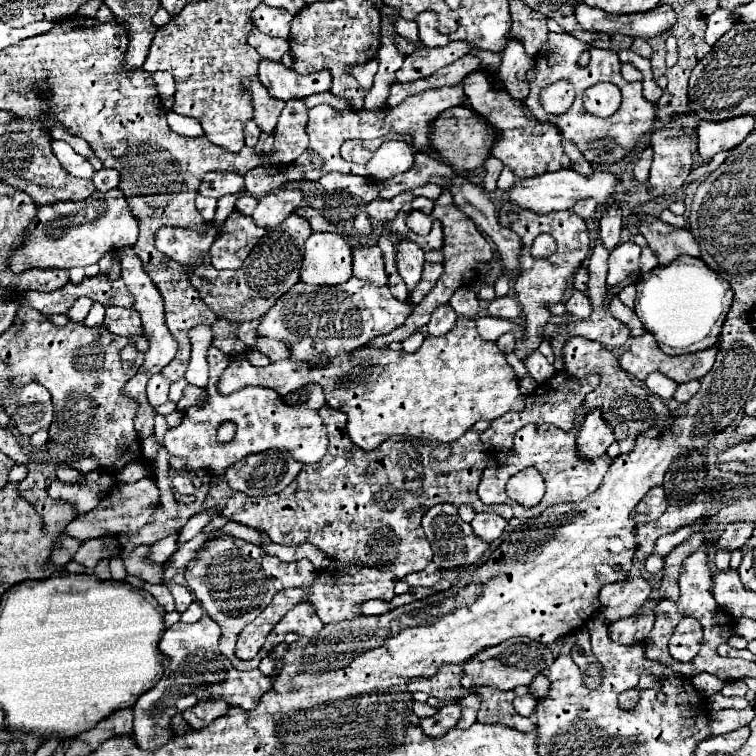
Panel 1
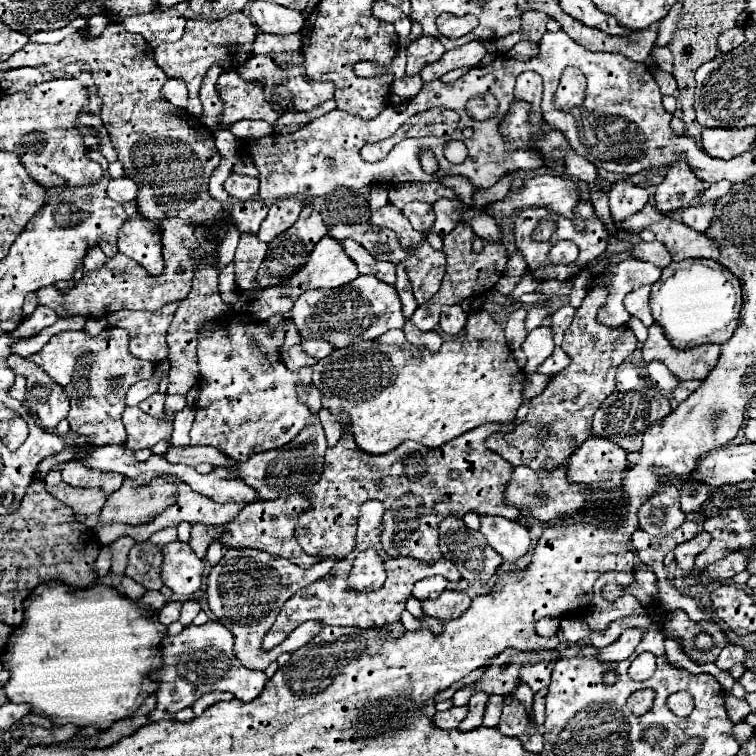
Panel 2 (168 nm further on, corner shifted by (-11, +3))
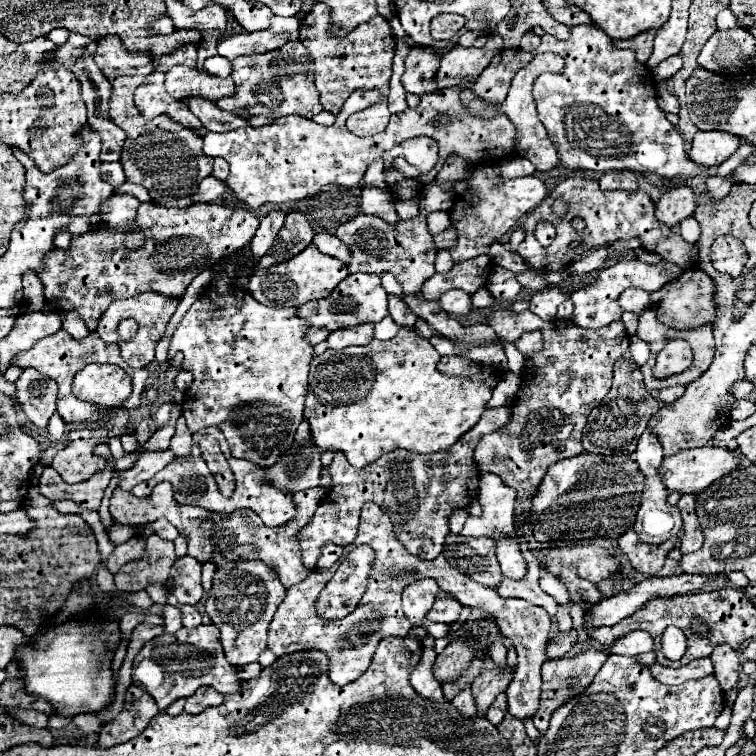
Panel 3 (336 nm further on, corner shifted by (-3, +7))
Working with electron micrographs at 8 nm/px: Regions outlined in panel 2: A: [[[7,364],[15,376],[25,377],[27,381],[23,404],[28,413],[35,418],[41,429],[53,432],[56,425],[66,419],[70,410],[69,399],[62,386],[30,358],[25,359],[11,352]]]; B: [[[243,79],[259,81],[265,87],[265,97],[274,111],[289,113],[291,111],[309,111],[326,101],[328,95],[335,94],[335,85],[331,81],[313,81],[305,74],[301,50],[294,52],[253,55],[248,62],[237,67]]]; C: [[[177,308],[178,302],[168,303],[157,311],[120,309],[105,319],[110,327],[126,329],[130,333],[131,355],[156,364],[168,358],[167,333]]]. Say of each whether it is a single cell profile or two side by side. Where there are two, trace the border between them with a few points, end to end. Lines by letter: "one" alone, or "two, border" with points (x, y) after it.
A: one
B: one
C: one

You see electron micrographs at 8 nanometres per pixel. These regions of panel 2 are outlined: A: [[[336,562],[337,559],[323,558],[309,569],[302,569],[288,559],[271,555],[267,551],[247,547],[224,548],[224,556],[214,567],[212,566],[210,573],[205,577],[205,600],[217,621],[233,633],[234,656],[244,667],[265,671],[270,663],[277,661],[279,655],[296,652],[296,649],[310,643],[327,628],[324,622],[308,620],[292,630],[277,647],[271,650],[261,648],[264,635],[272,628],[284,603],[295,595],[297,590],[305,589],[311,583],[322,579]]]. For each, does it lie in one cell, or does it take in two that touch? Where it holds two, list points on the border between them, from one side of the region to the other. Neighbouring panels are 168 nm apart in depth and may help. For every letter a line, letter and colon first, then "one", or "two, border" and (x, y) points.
A: one

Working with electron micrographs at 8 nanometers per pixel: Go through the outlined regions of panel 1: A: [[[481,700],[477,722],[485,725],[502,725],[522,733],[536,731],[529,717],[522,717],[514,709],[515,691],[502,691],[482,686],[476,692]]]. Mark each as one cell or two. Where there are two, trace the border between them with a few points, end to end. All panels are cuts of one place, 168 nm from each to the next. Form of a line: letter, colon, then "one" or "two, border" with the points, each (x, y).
A: one

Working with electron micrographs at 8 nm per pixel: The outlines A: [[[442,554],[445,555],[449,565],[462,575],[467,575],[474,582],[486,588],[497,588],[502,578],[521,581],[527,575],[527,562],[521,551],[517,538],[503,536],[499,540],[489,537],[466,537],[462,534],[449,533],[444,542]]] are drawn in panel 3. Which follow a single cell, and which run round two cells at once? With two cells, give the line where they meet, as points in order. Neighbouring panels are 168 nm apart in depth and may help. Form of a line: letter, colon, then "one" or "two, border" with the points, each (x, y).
A: two, border (495, 540), (495, 554), (503, 577)

